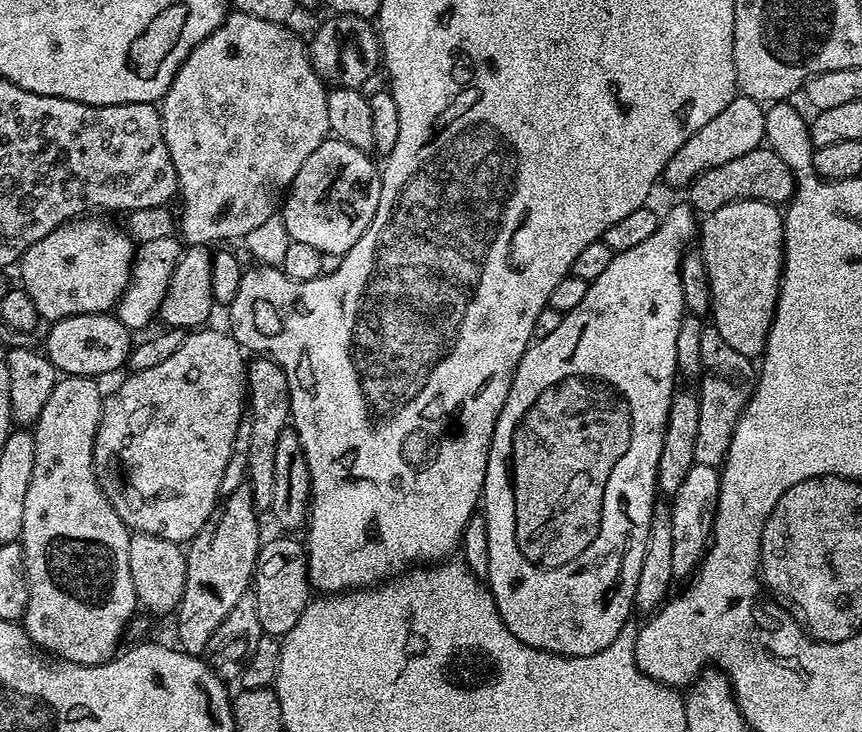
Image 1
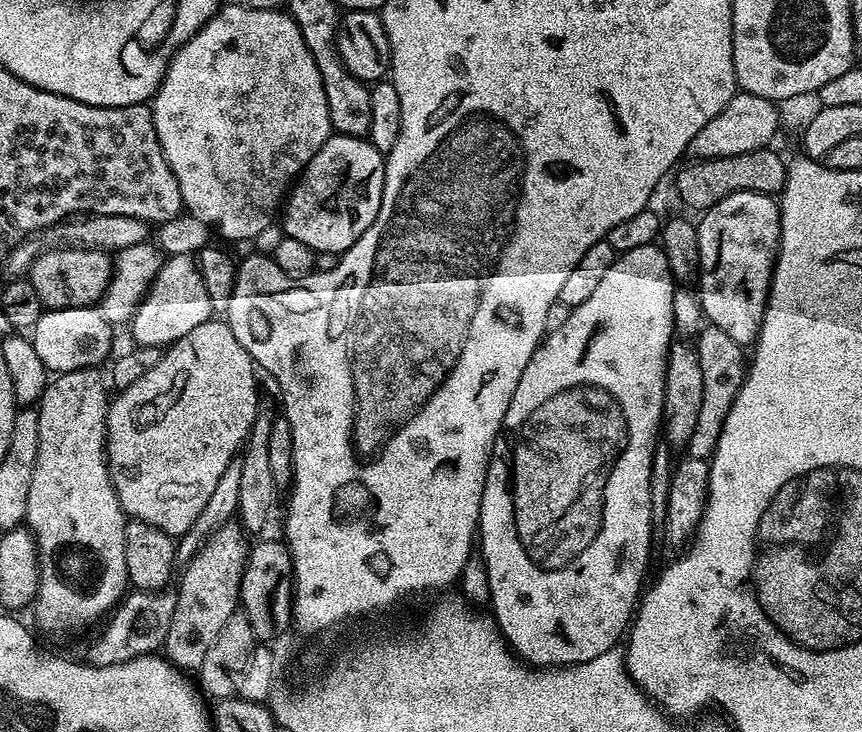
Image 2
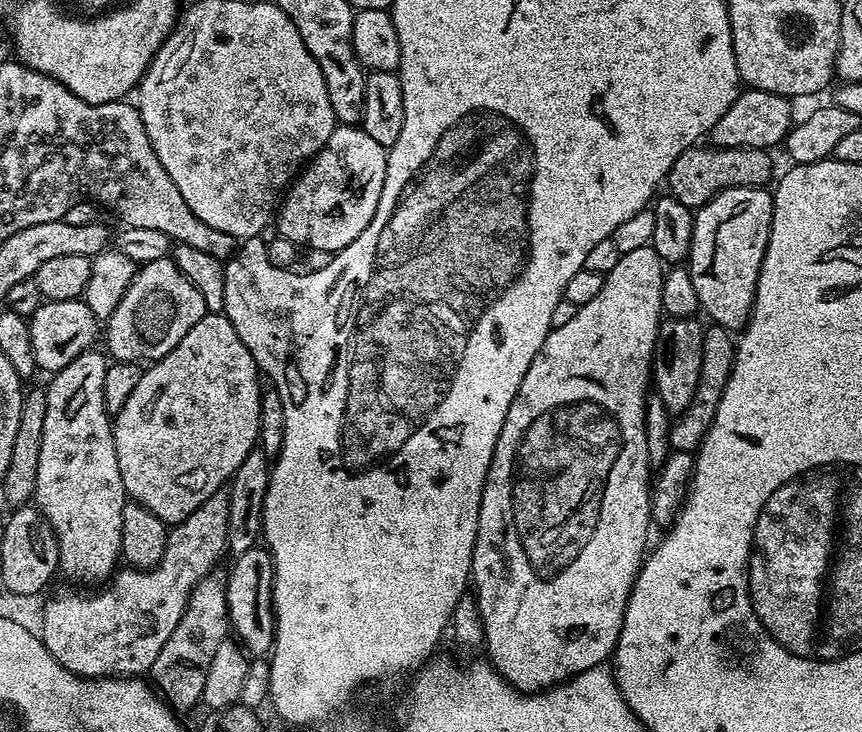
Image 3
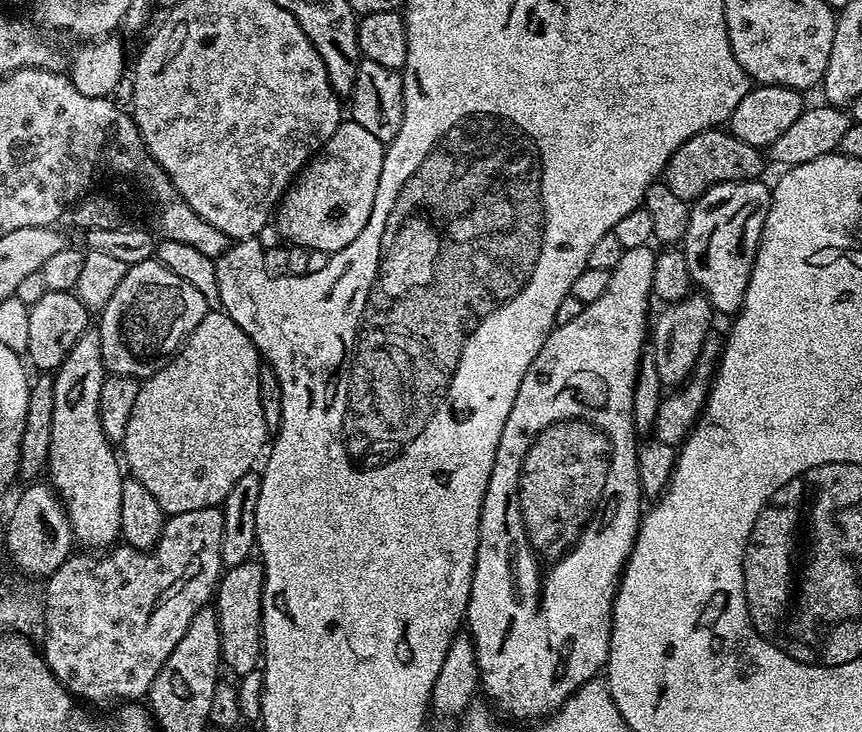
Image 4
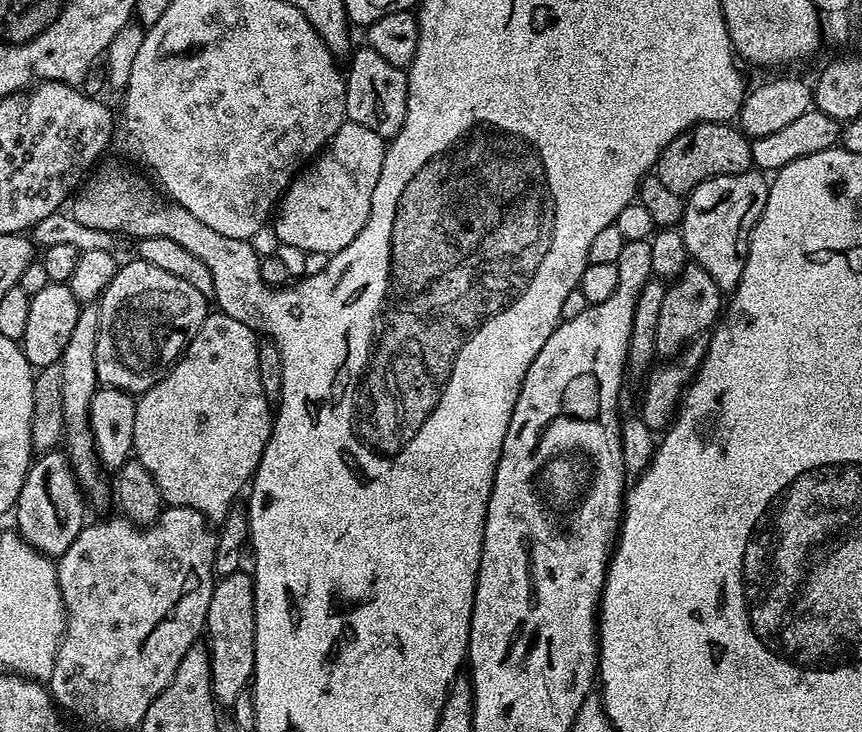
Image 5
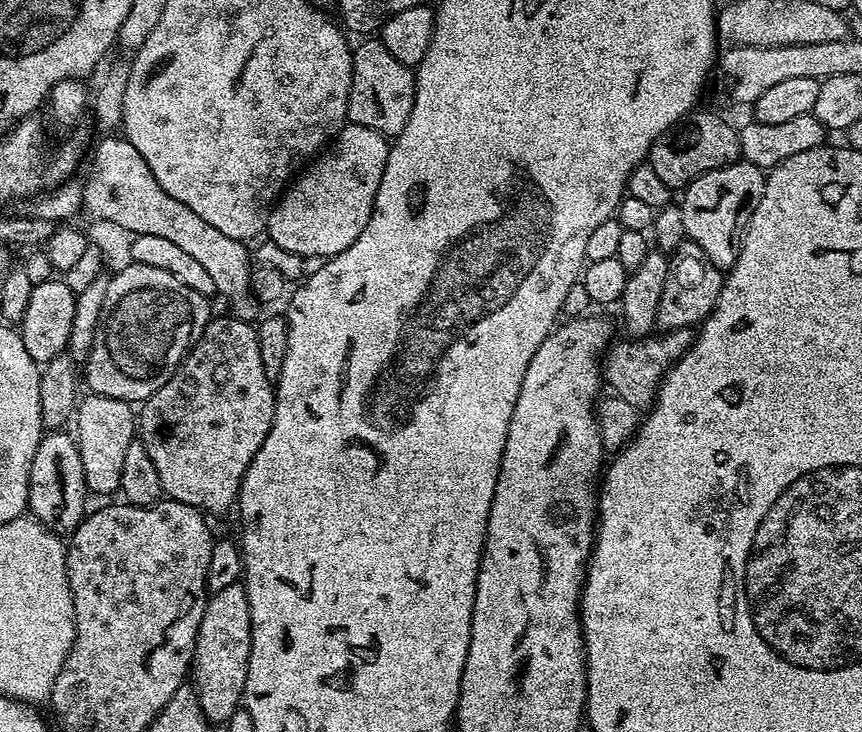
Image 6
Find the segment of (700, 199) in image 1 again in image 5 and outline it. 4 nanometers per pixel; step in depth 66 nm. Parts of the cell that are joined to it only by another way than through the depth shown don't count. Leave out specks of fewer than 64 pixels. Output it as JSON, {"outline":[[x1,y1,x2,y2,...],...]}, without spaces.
{"outline":[[702,122,695,124,687,132,678,134,674,142,665,146,656,160,654,174,662,178,662,183,669,190,687,194,693,192,703,180,726,174,742,174,752,167,752,140,739,127,731,123]]}

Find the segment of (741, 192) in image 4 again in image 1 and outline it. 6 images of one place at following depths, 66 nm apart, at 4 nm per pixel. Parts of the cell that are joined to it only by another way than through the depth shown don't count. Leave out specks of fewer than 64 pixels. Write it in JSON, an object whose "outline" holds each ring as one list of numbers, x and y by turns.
{"outline":[[739,200,707,213,698,228,698,251,704,255,712,291,711,323,738,354,763,357,780,297,780,277,784,275,781,209,757,200]]}

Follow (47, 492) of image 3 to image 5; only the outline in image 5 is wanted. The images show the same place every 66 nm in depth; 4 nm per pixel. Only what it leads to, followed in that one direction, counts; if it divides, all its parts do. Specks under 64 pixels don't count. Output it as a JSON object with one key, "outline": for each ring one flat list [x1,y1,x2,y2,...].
{"outline":[[93,302,83,305,78,314,78,322,74,322,74,331,70,334,70,342,66,342,66,350,60,355,58,363,62,366,62,414,64,415,63,451,76,472,81,489,96,500,109,499,110,488,104,485,105,473,90,430,90,402,98,387,96,379,96,347,98,346,98,326,100,325,100,306]]}

